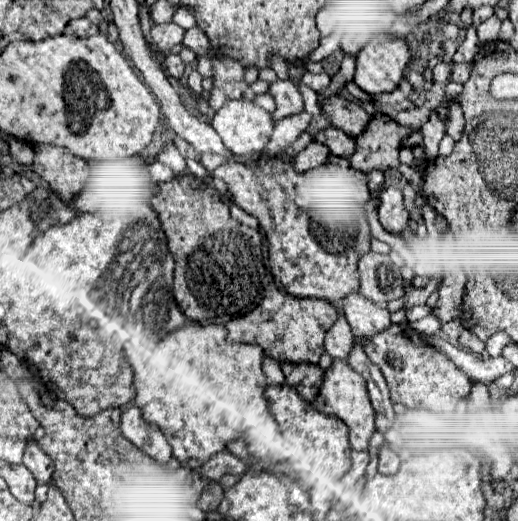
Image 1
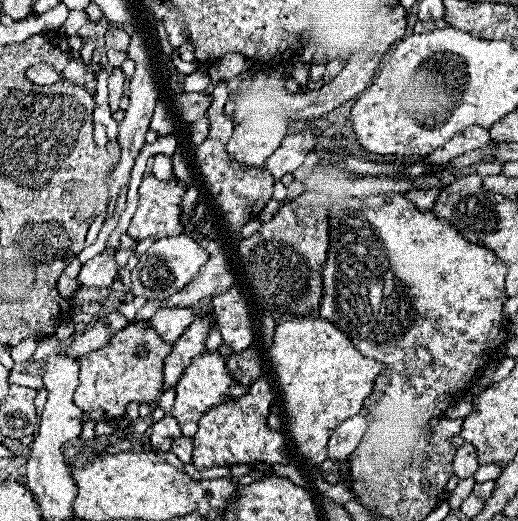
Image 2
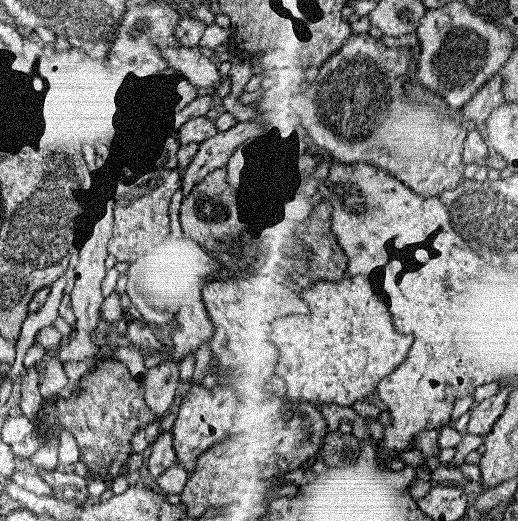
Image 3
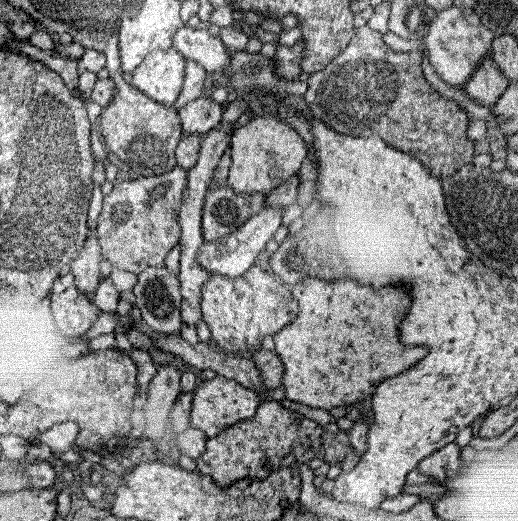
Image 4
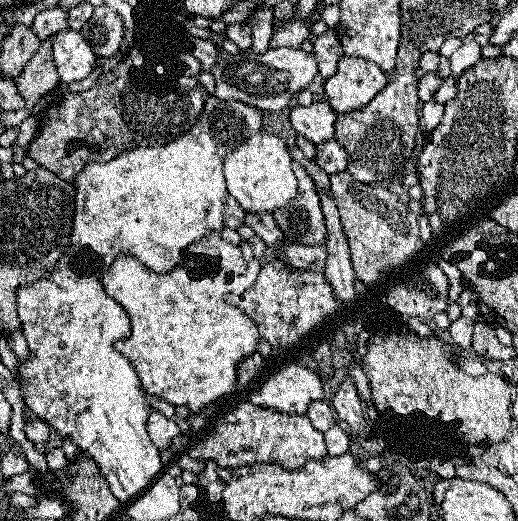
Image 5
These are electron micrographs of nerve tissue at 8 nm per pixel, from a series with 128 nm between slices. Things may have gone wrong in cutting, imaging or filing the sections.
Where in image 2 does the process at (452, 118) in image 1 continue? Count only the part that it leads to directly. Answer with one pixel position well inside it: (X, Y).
(75, 73)

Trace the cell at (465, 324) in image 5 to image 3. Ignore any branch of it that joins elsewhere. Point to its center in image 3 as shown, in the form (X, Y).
(31, 399)

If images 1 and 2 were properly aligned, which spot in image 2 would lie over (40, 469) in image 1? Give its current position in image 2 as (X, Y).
(458, 478)

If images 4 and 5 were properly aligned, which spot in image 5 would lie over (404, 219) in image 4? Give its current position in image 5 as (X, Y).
(117, 225)

